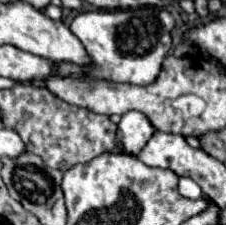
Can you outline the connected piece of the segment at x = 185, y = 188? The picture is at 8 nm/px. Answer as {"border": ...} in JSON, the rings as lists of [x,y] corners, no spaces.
{"border":[[[185,176],[179,178],[179,192],[181,192],[185,198],[191,198],[191,200],[199,200],[199,198],[205,196],[203,190],[201,190],[201,186],[199,186],[195,180],[185,178]]]}

